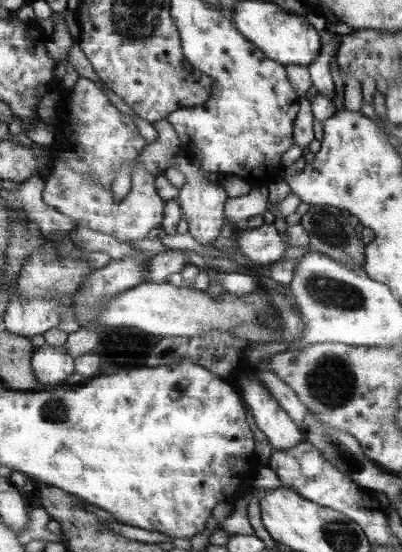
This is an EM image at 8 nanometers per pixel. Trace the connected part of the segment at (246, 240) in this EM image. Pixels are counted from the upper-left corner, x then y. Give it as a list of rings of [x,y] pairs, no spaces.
[[[264,223],[252,229],[246,227],[241,232],[235,232],[234,236],[238,251],[253,263],[265,265],[281,261],[286,244],[274,224]]]

